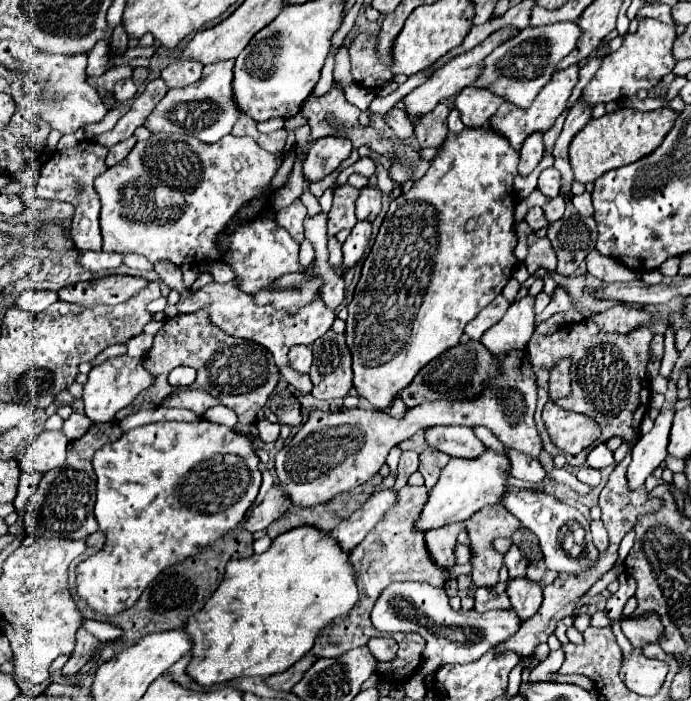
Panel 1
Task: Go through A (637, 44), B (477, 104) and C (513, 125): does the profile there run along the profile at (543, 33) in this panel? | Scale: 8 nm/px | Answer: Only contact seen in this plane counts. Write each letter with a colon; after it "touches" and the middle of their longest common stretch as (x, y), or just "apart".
A: apart
B: touches (489, 91)
C: touches (533, 100)

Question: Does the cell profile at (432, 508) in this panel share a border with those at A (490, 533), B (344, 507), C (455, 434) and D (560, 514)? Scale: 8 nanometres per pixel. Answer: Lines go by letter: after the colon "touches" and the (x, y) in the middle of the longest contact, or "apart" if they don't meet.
A: touches (480, 509)
B: apart
C: touches (469, 458)
D: touches (502, 493)

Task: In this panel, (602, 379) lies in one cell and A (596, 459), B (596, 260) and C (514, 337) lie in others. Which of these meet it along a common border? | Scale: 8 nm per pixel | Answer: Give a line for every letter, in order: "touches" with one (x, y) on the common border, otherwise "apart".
A: touches (591, 449)
B: apart
C: touches (529, 340)

